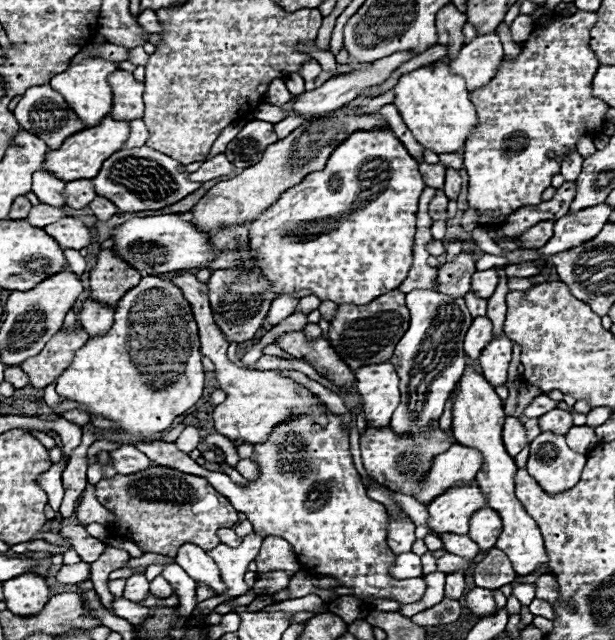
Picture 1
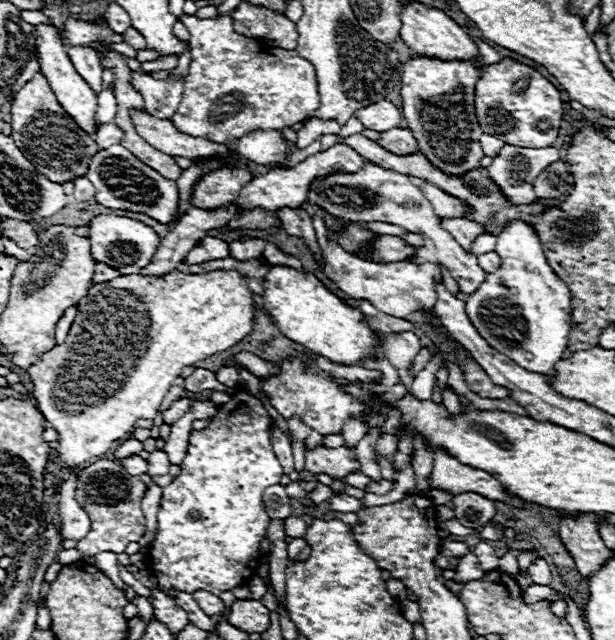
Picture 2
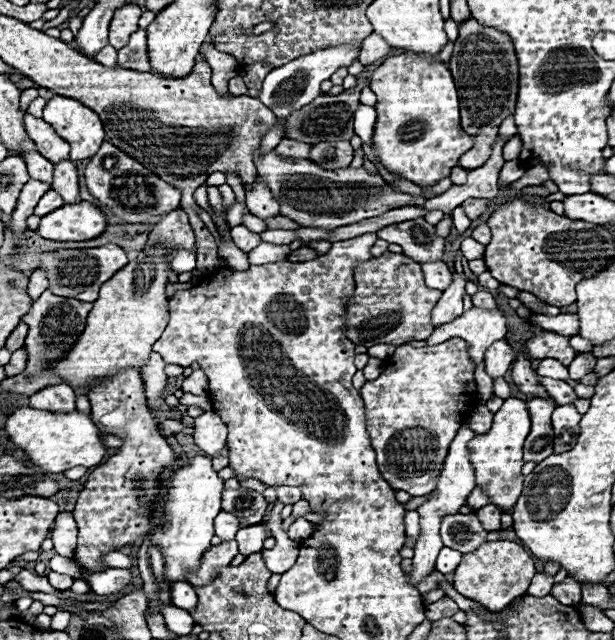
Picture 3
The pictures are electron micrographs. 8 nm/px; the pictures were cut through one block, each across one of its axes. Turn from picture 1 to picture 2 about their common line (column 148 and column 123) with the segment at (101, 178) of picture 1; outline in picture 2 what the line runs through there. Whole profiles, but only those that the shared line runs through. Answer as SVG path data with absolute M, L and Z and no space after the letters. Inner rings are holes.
M114 144L106 150L100 150L92 156L86 178L96 188L96 202L114 208L114 210L130 210L146 214L160 224L170 224L178 220L178 188L174 180L166 180L162 174L154 172L146 164L142 164L130 150L122 148L120 144Z

